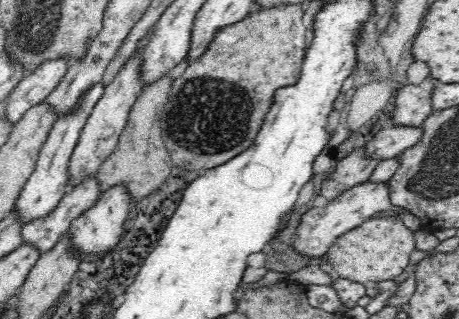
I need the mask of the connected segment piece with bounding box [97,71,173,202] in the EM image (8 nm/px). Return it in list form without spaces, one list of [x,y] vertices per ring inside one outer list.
[[[167,71],[160,78],[149,82],[138,95],[135,103],[131,106],[126,124],[113,152],[104,159],[97,172],[102,191],[109,189],[109,186],[126,183],[126,187],[132,195],[132,202],[134,202],[150,192],[154,192],[170,175],[173,165],[170,153],[163,146],[159,114],[169,98],[172,84],[172,76],[170,71]]]

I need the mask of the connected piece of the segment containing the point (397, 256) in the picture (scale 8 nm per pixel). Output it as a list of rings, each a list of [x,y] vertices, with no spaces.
[[[399,217],[390,219],[370,218],[358,228],[338,237],[324,256],[324,261],[333,266],[335,277],[358,284],[386,282],[400,276],[408,266],[409,256],[415,249],[413,232],[404,227]]]

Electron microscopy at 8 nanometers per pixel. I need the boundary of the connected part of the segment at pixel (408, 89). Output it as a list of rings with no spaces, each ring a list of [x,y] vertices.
[[[424,80],[419,85],[404,86],[397,92],[394,110],[388,115],[391,126],[421,128],[427,116],[433,113],[431,94],[432,80]]]

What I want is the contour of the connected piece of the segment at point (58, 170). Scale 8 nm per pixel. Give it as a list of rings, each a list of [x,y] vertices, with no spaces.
[[[104,81],[95,82],[79,96],[78,102],[73,109],[65,112],[54,122],[46,142],[41,146],[34,172],[30,175],[15,203],[16,209],[20,211],[22,224],[26,224],[31,218],[50,212],[70,189],[72,182],[70,178],[70,158],[72,152],[74,152],[74,148],[76,148],[76,144],[80,140],[82,128],[86,126],[88,117],[92,114],[96,102],[104,94],[104,90]]]

